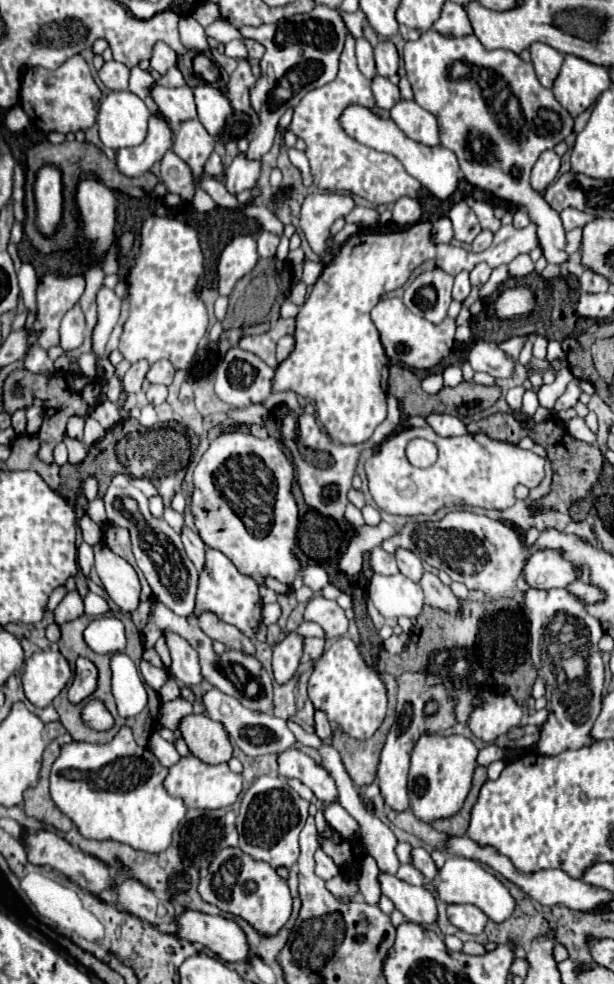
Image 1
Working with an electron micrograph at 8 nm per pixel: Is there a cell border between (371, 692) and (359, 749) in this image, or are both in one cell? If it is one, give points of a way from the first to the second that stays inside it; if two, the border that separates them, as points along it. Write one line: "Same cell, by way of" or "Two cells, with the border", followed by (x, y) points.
Two cells, with the border (334, 728), (338, 727), (342, 732), (356, 740), (368, 740), (368, 738), (374, 736), (378, 728), (384, 723), (387, 714), (387, 690), (379, 673)

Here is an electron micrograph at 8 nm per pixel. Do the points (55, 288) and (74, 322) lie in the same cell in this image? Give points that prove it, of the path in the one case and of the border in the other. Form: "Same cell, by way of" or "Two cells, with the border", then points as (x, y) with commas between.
Two cells, with the border (59, 345), (59, 327), (62, 318), (66, 315), (66, 312), (68, 312), (68, 310), (71, 310), (77, 303), (79, 303)

